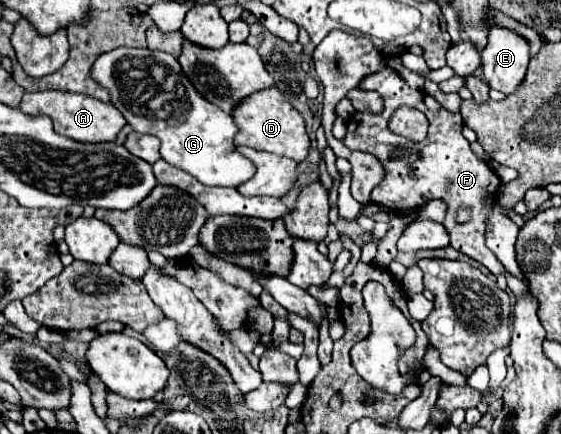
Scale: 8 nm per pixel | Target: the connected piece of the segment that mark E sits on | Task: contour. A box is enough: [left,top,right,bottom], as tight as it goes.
[482,28,530,94]

